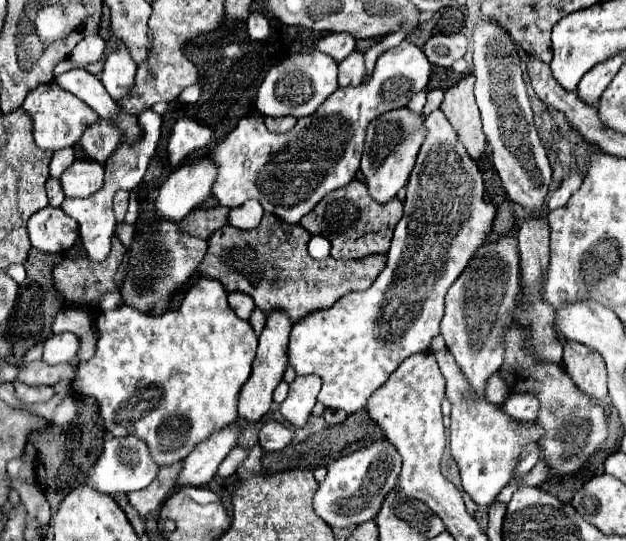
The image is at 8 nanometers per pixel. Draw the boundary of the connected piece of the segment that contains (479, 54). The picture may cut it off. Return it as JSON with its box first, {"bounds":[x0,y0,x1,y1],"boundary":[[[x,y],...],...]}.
{"bounds":[472,21,552,211],"boundary":[[[478,21],[472,31],[474,43],[474,95],[482,113],[484,133],[492,151],[494,169],[502,181],[502,187],[510,201],[520,203],[528,211],[536,211],[546,195],[552,177],[552,169],[546,157],[546,149],[534,127],[534,113],[530,109],[526,85],[522,79],[520,49],[514,39],[492,21]]]}

